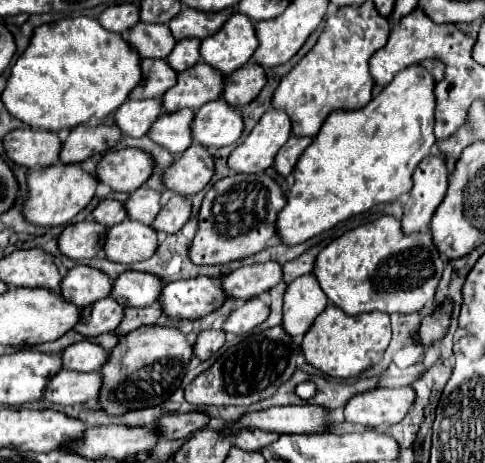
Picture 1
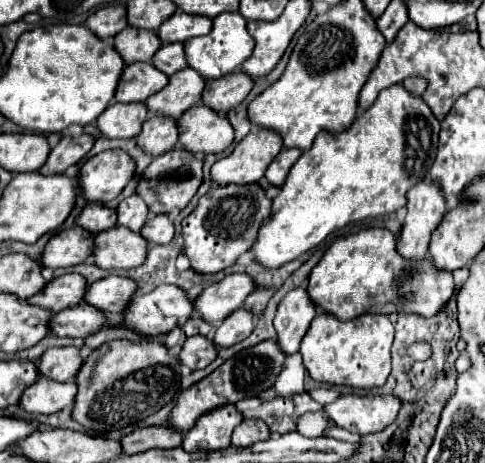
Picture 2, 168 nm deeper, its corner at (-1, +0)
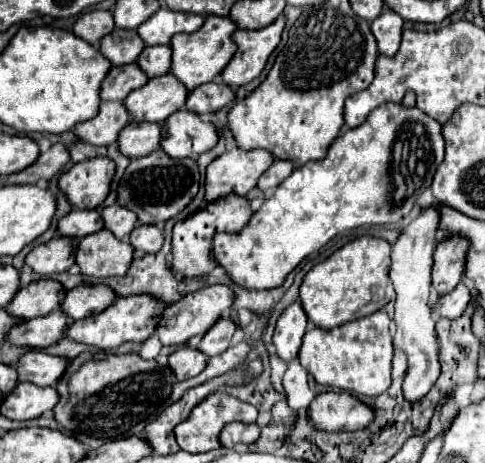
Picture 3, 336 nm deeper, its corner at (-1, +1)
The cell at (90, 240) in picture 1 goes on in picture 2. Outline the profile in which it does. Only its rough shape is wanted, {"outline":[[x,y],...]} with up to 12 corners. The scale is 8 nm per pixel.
{"outline":[[75,225],[49,239],[41,263],[51,269],[85,263],[95,235]]}

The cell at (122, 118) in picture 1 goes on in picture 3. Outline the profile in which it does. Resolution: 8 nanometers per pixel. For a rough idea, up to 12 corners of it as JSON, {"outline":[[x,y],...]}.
{"outline":[[101,102],[99,114],[77,124],[81,142],[107,146],[129,122],[123,102]]}

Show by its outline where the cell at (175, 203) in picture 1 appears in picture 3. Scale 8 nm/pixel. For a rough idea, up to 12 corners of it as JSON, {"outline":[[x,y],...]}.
{"outline":[[137,226],[129,234],[135,250],[153,254],[163,246],[159,226]]}

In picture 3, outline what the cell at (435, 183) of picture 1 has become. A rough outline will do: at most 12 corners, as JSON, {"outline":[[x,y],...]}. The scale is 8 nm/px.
{"outline":[[423,208],[391,250],[393,348],[407,356],[403,396],[441,374],[429,308],[439,212]]}

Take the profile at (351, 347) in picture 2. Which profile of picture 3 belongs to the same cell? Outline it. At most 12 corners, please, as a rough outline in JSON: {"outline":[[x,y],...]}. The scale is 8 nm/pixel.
{"outline":[[385,310],[309,328],[299,362],[323,386],[379,396],[391,384]]}

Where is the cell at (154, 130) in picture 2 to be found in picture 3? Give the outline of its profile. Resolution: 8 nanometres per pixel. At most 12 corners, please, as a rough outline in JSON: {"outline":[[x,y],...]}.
{"outline":[[129,122],[119,152],[143,158],[161,142],[155,122]]}

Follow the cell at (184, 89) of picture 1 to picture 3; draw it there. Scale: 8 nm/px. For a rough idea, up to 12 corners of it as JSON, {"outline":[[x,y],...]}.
{"outline":[[171,74],[149,78],[125,98],[133,120],[165,122],[185,106]]}

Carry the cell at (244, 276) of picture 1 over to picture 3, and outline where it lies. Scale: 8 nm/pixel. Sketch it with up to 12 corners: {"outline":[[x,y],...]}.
{"outline":[[221,284],[191,292],[163,310],[163,346],[205,334],[231,308]]}

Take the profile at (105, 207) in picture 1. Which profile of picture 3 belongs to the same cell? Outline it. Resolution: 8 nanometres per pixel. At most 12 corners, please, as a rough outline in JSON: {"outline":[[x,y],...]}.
{"outline":[[71,210],[57,234],[81,240],[103,230],[97,210]]}

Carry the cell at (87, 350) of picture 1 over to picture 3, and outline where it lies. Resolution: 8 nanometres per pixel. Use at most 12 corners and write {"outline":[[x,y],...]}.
{"outline":[[43,350],[19,358],[19,382],[55,386],[65,358]]}

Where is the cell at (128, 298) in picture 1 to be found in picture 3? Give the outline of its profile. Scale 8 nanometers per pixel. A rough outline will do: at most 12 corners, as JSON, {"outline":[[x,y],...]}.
{"outline":[[103,284],[69,290],[61,312],[71,320],[101,312],[113,302]]}

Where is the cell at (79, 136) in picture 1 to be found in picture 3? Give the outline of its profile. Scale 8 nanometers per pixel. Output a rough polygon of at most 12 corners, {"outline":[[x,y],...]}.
{"outline":[[55,144],[29,168],[9,174],[5,184],[47,182],[69,162]]}

